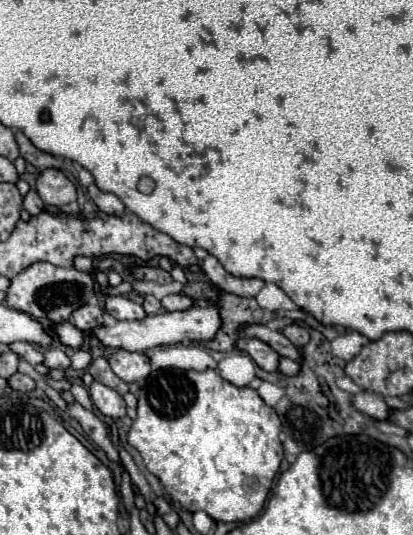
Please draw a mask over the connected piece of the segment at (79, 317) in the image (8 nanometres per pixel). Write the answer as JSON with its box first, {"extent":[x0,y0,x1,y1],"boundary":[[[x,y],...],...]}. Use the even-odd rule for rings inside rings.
{"extent":[73,306,103,334],"boundary":[[[81,306],[79,310],[73,312],[73,324],[83,332],[83,334],[91,334],[97,326],[103,324],[103,312],[99,306]]]}

